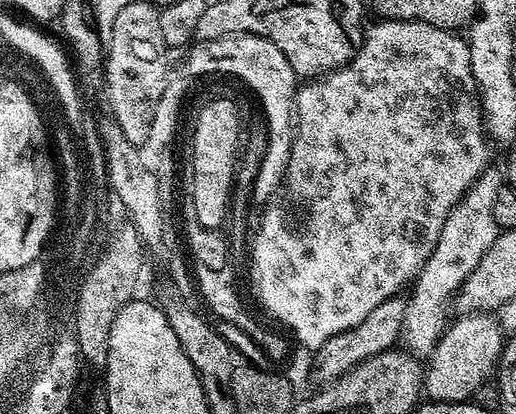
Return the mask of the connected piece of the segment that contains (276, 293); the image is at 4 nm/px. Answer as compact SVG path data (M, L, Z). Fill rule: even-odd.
M380 18L375 22L377 24L374 25L372 29L367 29L367 31L364 32L364 43L360 45L360 49L356 51L356 57L354 57L347 66L344 68L337 68L336 71L327 73L319 78L309 79L307 82L301 83L299 87L297 87L296 111L294 116L298 123L294 128L292 153L290 154L288 169L284 175L282 192L283 195L288 195L289 202L304 215L304 221L302 221L297 228L291 228L290 225L284 224L283 206L276 204L277 202L272 202L261 211L265 212L260 216L260 225L257 226L256 233L253 231L250 236L250 260L252 256L252 265L248 268L248 276L252 279L252 292L256 295L257 302L260 303L278 323L285 324L285 326L296 335L297 342L300 343L302 347L308 348L307 350L318 349L322 346L322 342L334 338L334 334L342 334L346 330L358 326L358 322L362 322L366 318L366 314L370 314L370 310L374 310L374 306L382 306L382 302L386 302L390 297L401 295L401 293L405 291L406 286L411 285L413 281L415 281L430 249L438 242L440 231L446 222L446 218L450 214L450 210L454 210L454 206L462 197L464 197L466 190L483 174L485 168L489 167L490 164L490 160L488 160L488 147L490 147L490 141L484 131L484 113L480 111L480 91L476 85L474 70L470 64L470 50L468 49L467 39L465 39L463 35L457 34L455 31L447 28L439 28L438 26L430 26L421 20L385 20ZM408 224L412 228L420 228L421 241L418 237L411 236L411 234L408 233Z

